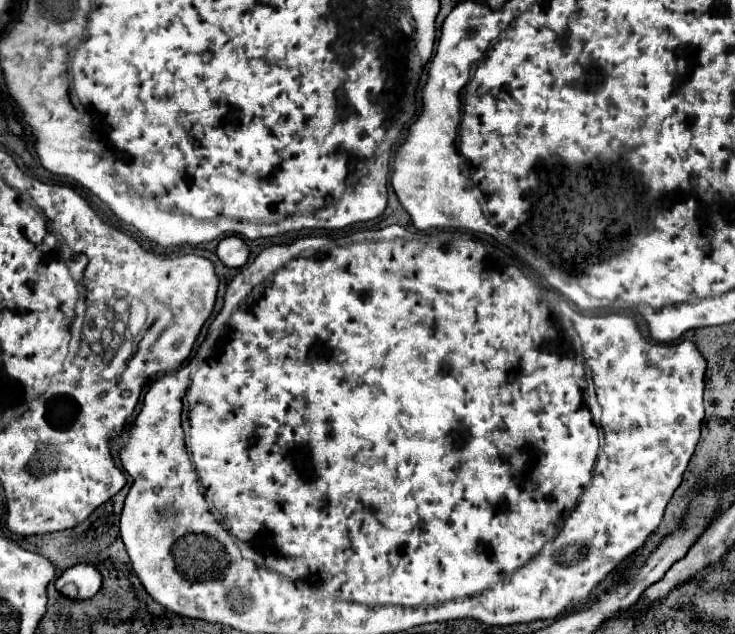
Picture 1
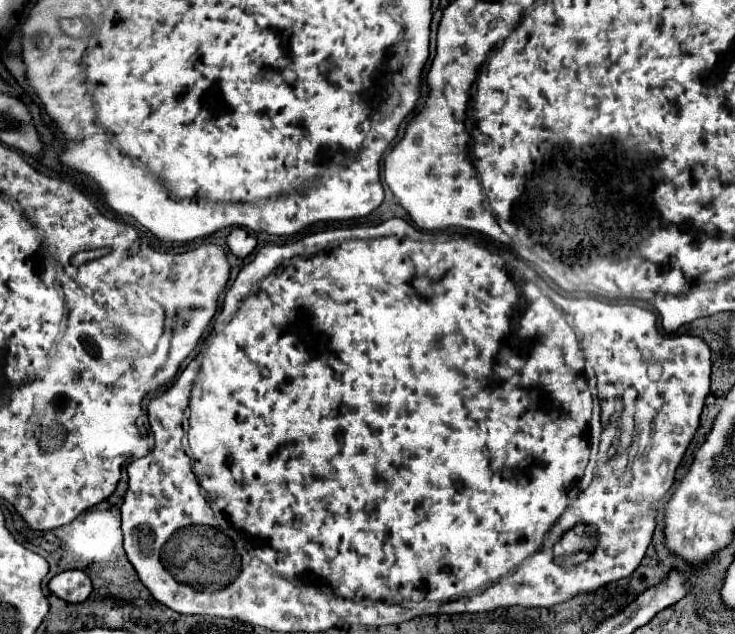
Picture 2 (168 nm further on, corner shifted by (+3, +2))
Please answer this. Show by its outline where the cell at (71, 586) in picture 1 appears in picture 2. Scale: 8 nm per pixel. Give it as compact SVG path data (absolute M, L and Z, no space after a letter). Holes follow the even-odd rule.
M63 571L49 581L49 589L67 603L83 603L93 591L85 571Z

